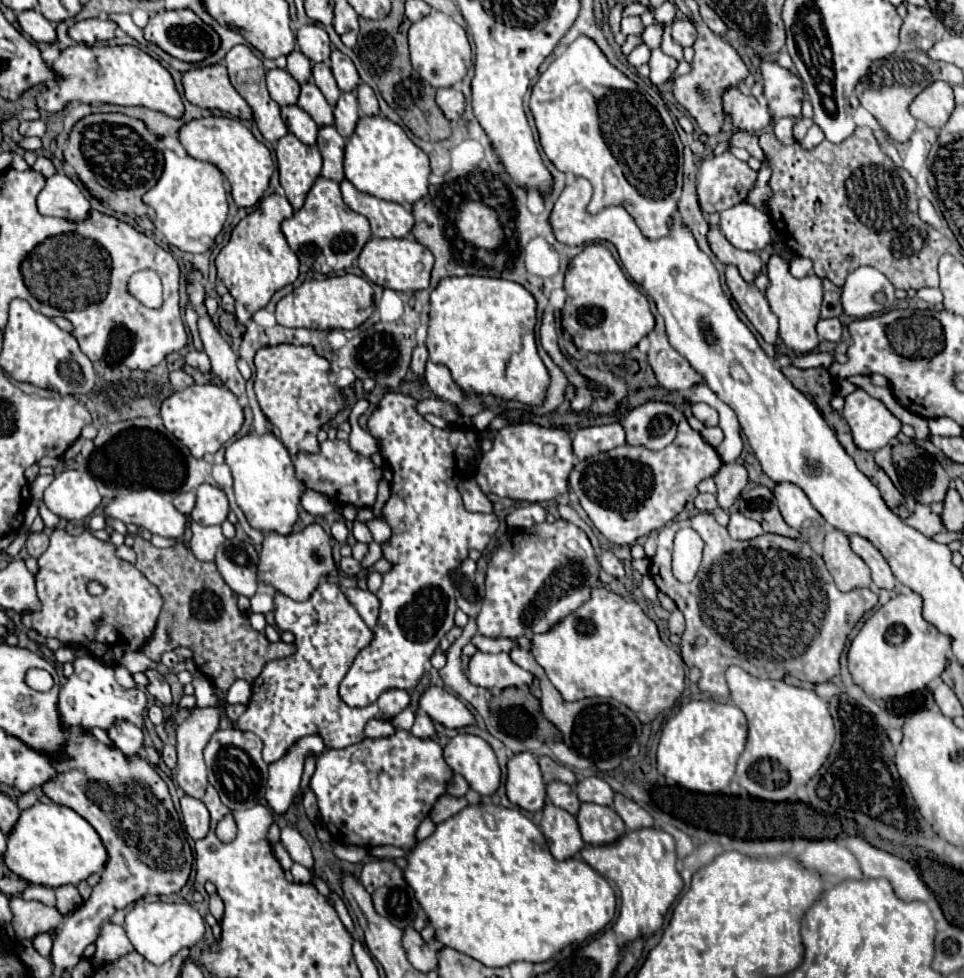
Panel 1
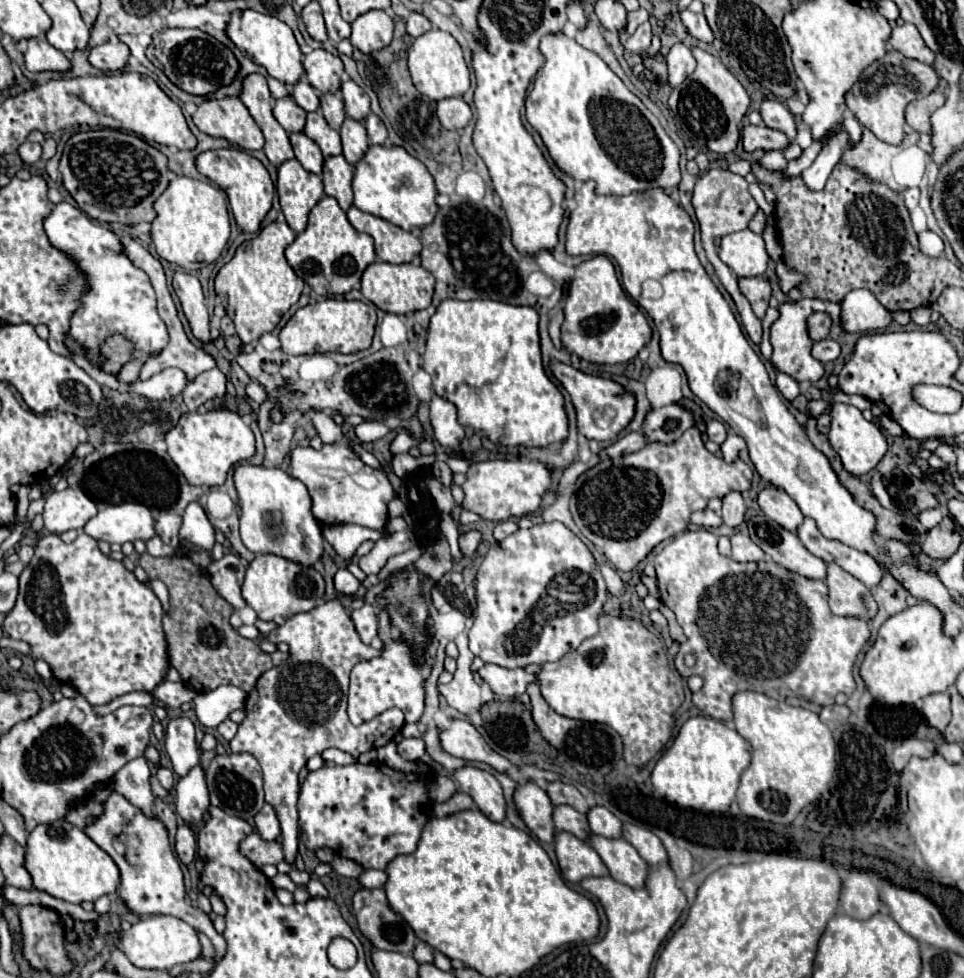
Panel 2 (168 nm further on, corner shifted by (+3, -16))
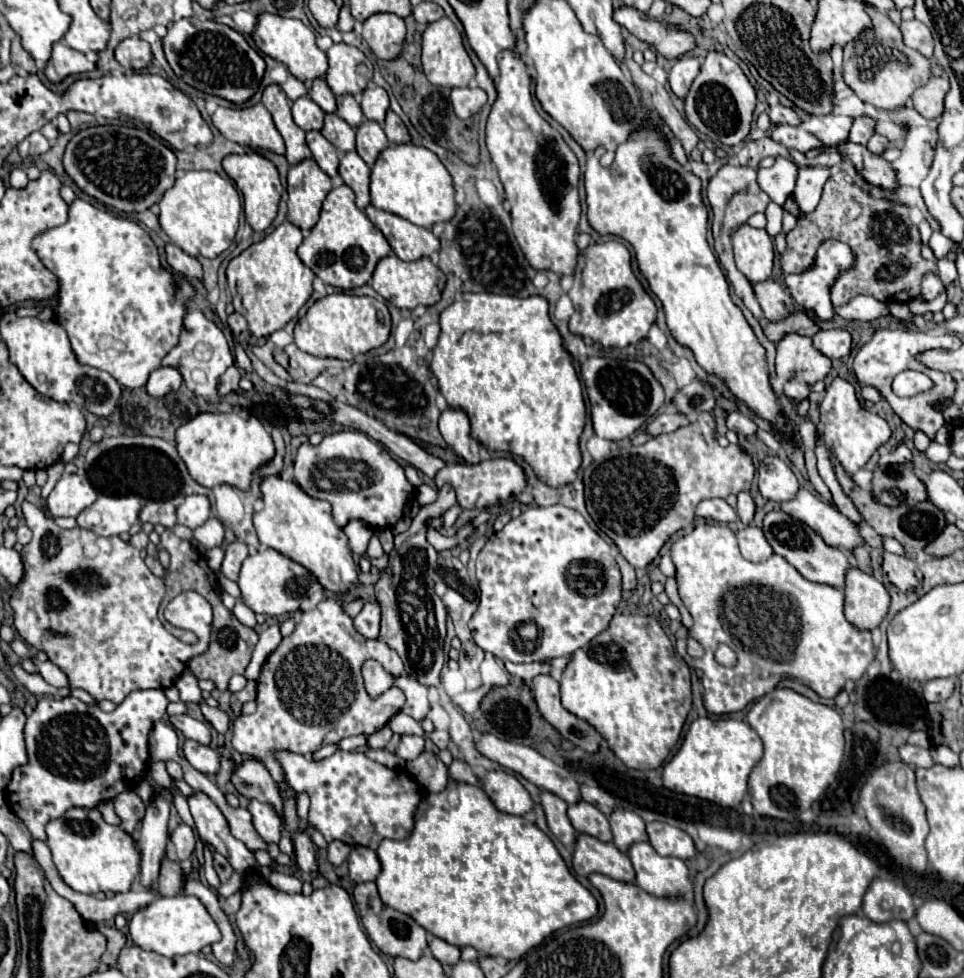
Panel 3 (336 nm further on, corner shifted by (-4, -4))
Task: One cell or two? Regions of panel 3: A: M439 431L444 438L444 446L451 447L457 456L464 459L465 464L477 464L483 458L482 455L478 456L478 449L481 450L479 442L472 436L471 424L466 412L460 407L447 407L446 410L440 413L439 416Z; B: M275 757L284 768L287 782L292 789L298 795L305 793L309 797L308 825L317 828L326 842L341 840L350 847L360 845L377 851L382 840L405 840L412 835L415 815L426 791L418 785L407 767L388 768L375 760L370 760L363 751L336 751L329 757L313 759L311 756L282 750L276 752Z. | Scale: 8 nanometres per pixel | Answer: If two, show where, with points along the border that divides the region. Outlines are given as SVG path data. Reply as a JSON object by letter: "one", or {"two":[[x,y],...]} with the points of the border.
{"A":"one","B":"one"}

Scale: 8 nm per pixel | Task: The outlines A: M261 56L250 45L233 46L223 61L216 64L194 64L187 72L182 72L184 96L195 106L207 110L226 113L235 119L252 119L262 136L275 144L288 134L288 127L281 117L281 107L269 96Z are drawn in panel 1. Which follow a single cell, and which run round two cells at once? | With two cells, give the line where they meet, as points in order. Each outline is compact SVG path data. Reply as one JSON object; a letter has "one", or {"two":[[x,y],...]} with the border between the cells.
{"A":{"two":[[223,61],[229,82],[249,106],[252,119]]}}

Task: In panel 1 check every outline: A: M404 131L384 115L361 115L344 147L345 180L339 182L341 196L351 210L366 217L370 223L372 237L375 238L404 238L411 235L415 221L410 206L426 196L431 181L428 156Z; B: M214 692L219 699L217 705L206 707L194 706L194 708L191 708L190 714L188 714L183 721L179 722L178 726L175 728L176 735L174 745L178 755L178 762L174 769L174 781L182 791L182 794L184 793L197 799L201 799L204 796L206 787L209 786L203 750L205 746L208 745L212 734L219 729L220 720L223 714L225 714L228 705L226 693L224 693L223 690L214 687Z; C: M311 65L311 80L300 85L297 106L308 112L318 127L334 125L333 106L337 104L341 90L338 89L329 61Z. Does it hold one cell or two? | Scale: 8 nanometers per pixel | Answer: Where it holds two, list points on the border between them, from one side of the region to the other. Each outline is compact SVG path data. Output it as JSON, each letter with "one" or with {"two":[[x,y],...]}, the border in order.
{"A":{"two":[[345,179],[361,191],[409,206]]},"B":"one","C":{"two":[[312,78],[313,83],[332,107]]}}

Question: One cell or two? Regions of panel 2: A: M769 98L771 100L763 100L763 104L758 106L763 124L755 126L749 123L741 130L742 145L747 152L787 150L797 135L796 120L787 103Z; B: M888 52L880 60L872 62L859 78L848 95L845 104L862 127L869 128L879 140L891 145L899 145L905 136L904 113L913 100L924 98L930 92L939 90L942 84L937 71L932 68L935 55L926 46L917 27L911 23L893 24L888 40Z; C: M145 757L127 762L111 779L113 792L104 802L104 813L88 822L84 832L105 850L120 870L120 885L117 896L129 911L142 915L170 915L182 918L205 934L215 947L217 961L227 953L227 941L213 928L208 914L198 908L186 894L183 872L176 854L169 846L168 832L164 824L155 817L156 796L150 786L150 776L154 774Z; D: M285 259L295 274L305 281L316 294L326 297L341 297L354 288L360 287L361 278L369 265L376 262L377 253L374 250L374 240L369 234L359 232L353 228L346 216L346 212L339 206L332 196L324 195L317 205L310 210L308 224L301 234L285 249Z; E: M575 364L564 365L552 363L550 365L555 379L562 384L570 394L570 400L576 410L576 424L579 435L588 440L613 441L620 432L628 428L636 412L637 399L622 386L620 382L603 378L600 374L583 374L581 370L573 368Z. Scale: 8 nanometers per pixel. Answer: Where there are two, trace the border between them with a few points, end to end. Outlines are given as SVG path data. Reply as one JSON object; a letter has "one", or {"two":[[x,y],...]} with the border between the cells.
{"A":{"two":[[763,123],[769,127],[779,129],[790,140]]},"B":{"two":[[889,48],[896,49],[907,57],[931,65]]},"C":{"two":[[113,791],[121,793],[146,815],[154,817]]},"D":"one","E":"one"}

